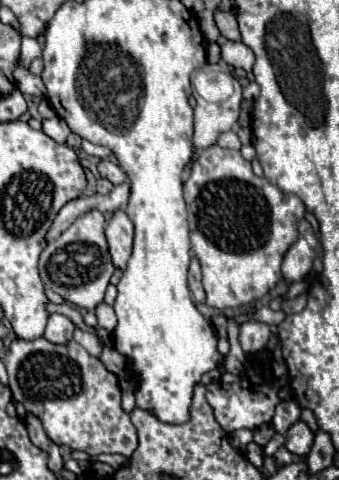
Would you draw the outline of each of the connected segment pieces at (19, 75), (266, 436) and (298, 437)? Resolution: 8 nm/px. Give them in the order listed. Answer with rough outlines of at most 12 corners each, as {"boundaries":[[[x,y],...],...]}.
{"boundaries":[[[15,68],[17,88],[37,98],[47,96],[43,80],[27,68]],[[271,424],[253,432],[253,442],[263,448],[275,434]],[[305,422],[293,424],[285,434],[285,448],[305,458],[313,432]]]}

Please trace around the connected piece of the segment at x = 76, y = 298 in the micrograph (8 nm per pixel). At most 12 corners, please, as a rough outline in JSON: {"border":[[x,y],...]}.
{"border":[[103,214],[79,216],[39,256],[45,288],[83,310],[115,272]]}

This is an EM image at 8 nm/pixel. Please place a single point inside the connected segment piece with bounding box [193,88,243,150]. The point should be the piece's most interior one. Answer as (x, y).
(210, 119)

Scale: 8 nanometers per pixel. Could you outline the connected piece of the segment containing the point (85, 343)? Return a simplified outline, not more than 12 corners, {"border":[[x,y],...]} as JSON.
{"border":[[75,326],[73,340],[91,356],[99,356],[103,344],[93,332]]}

